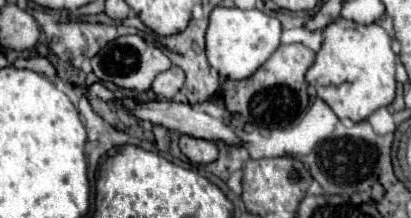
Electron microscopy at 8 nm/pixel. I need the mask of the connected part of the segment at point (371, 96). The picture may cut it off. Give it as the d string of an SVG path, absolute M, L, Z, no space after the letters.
M337 18L323 30L323 36L325 42L305 80L331 106L339 120L367 120L377 108L389 106L395 100L395 52L391 50L389 34L379 24L365 26Z

